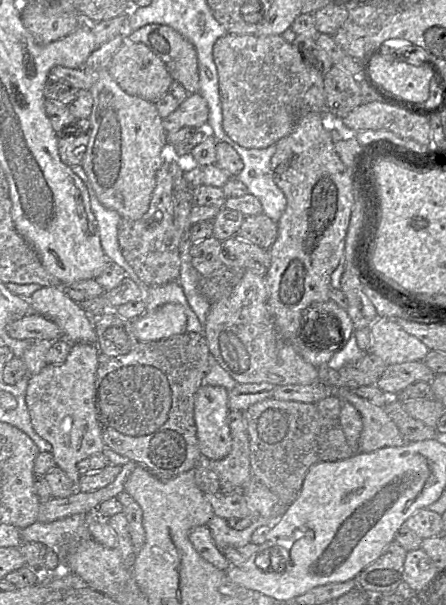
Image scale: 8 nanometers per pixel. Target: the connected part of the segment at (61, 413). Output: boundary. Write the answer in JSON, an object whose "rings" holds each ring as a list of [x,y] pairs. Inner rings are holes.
{"rings":[[[72,344],[63,363],[46,365],[38,374],[29,376],[25,401],[33,429],[51,444],[56,466],[77,483],[78,462],[101,453],[105,444],[95,407],[95,382],[101,354],[96,344]]]}

